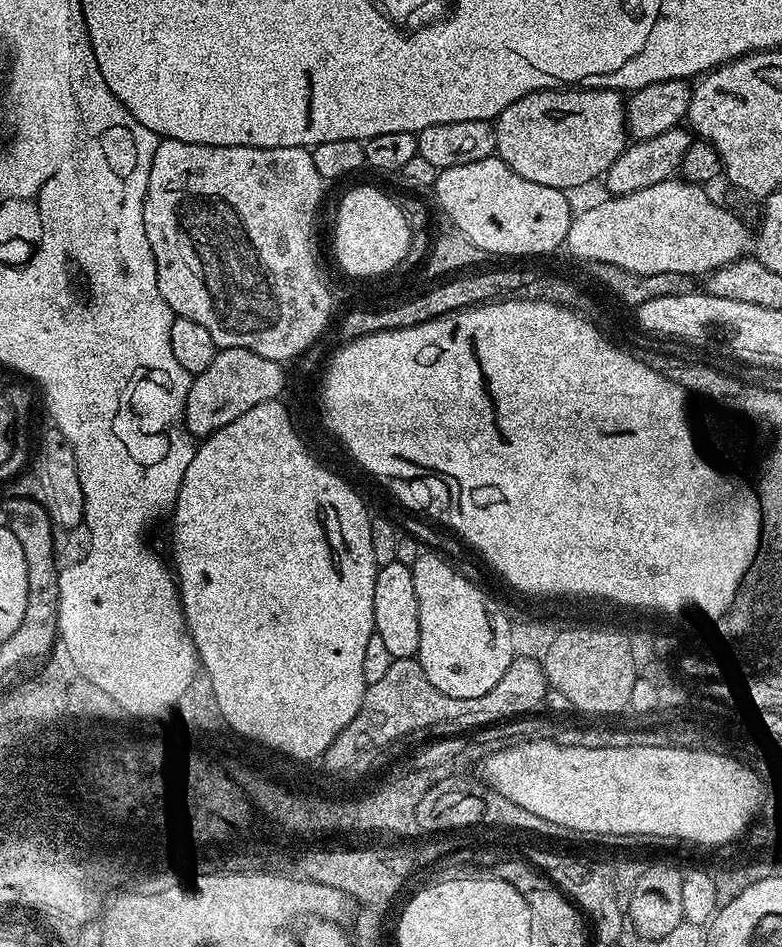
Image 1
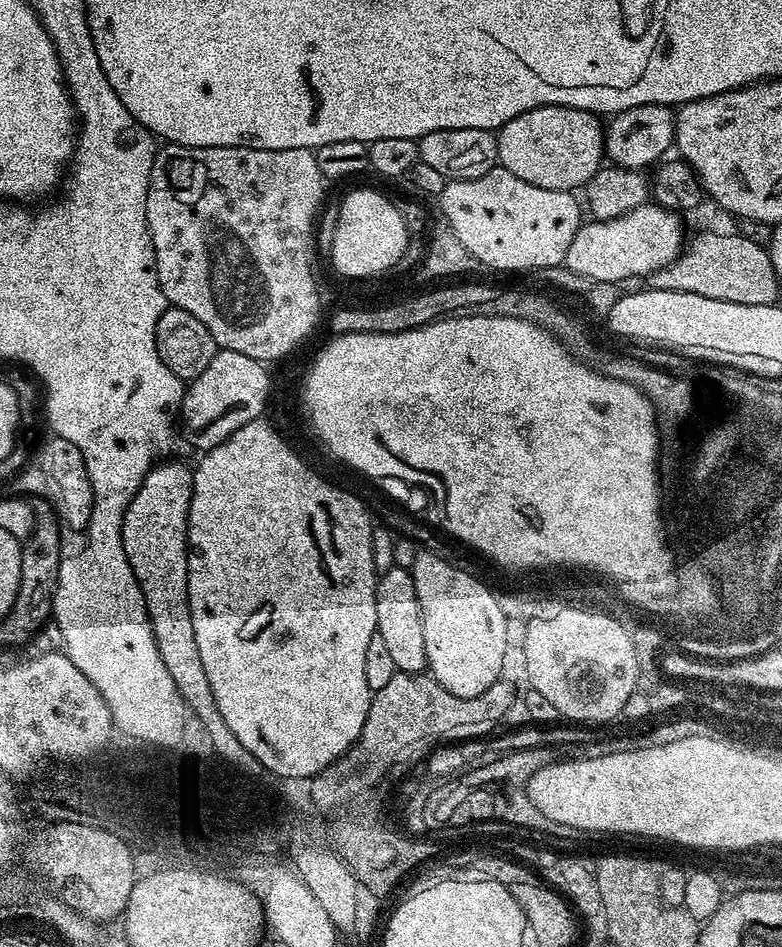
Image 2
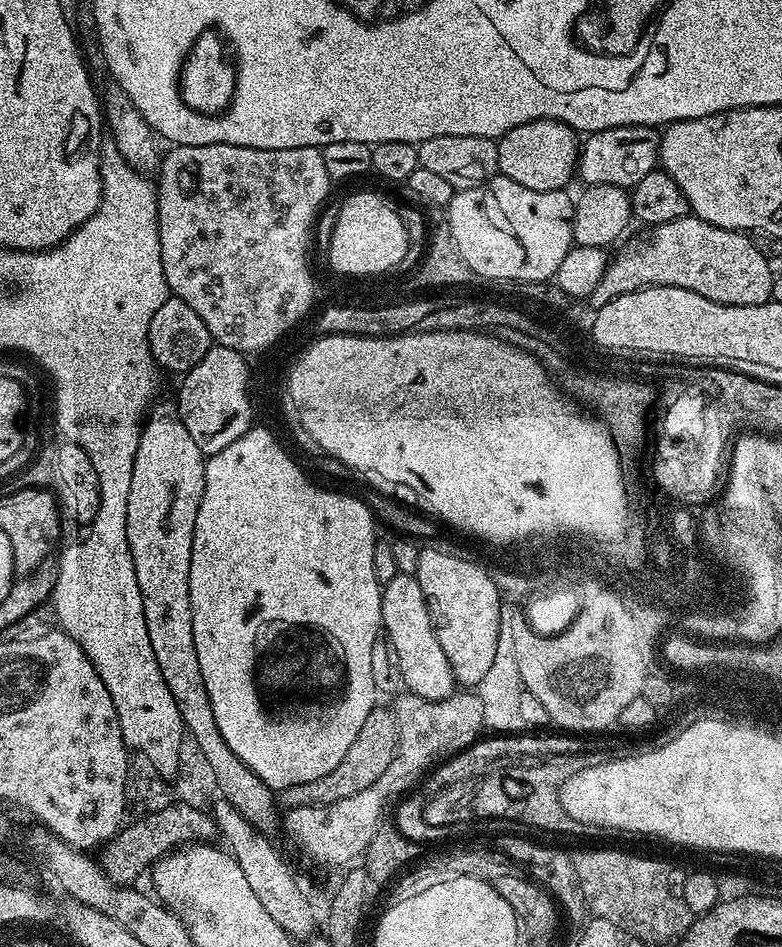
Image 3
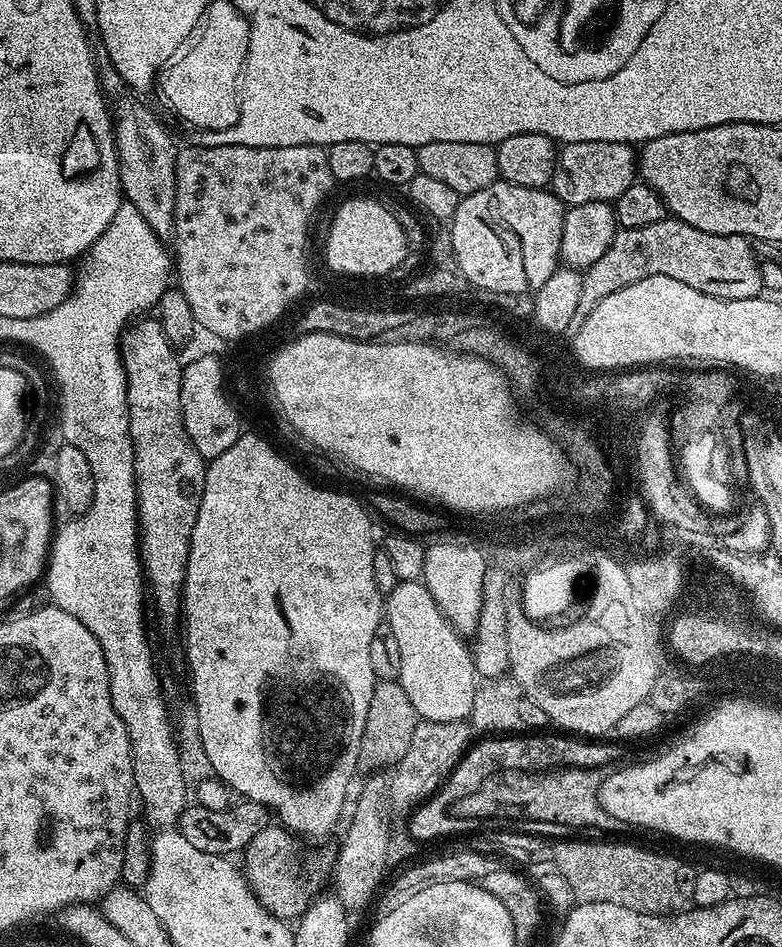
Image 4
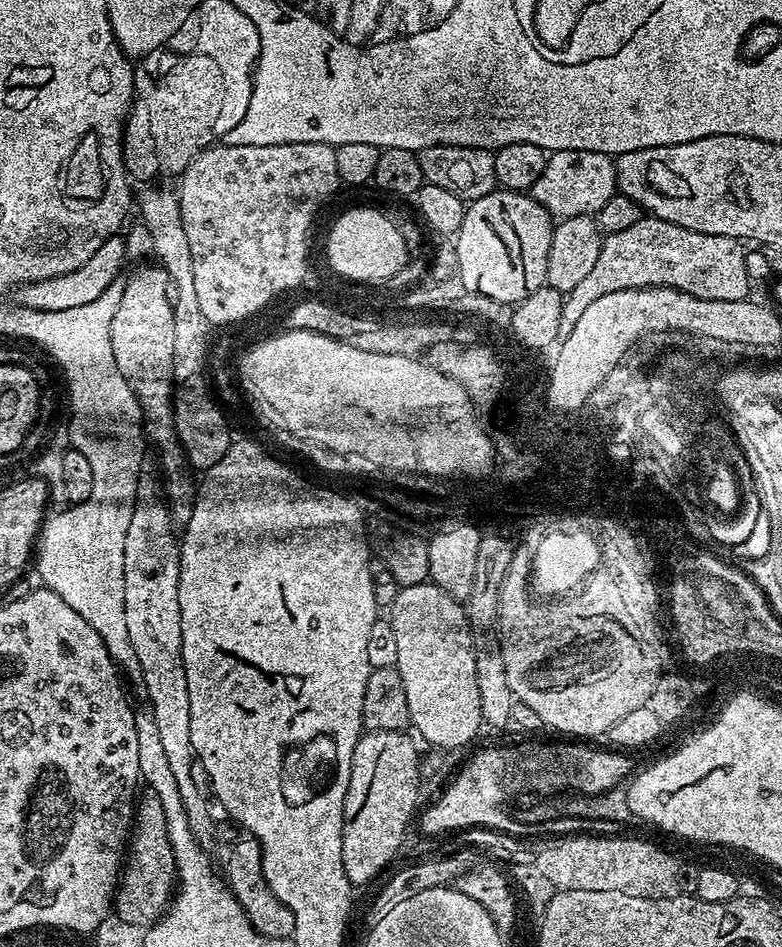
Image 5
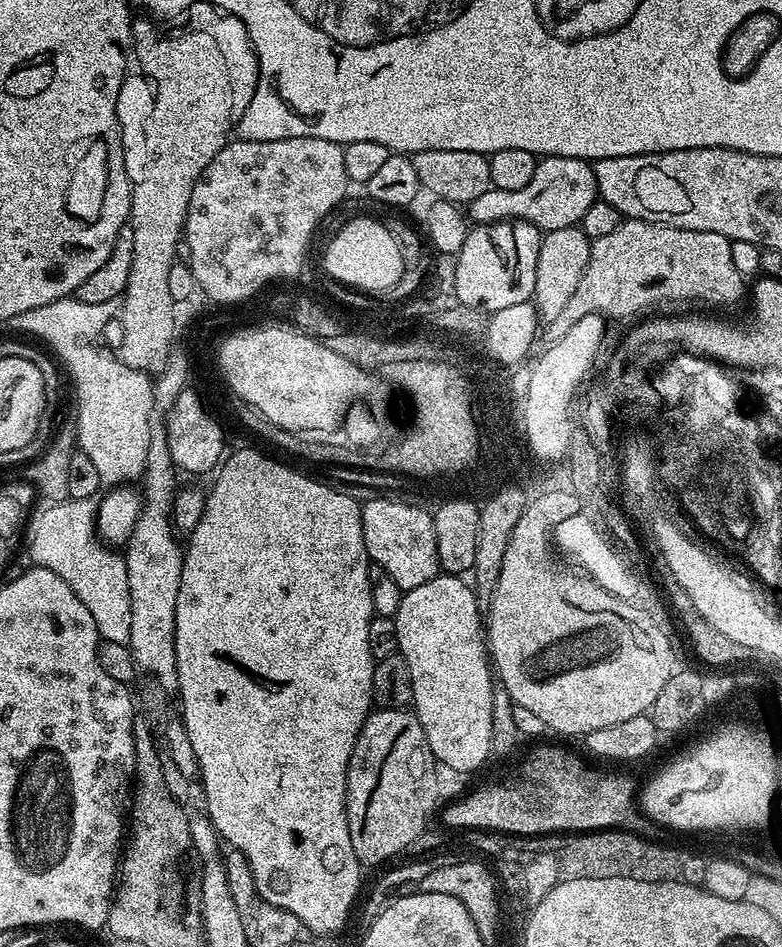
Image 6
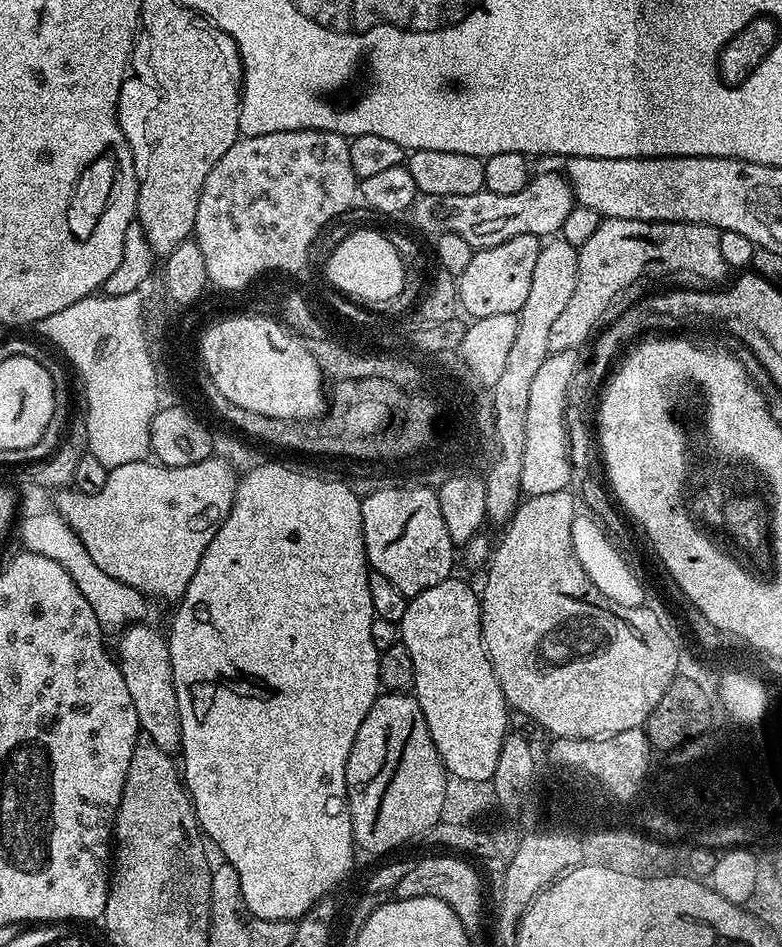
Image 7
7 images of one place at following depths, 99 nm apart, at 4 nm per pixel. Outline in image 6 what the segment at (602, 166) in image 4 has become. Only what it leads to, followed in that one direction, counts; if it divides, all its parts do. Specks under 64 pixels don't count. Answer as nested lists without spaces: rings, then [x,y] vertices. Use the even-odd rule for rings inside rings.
[[[548,154],[537,163],[534,178],[530,178],[530,183],[522,186],[522,190],[491,187],[486,194],[467,205],[466,215],[473,225],[493,220],[525,220],[539,228],[541,233],[546,233],[577,227],[597,199],[596,170],[587,159],[576,154]]]

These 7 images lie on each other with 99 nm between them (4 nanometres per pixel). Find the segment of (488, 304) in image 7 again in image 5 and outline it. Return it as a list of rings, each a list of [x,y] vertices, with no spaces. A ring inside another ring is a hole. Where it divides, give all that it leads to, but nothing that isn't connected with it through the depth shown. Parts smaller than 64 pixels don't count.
[[[497,190],[471,201],[465,207],[462,226],[456,231],[458,270],[465,293],[485,295],[495,302],[518,305],[546,284],[546,258],[550,254],[550,238],[554,218],[530,194]]]

